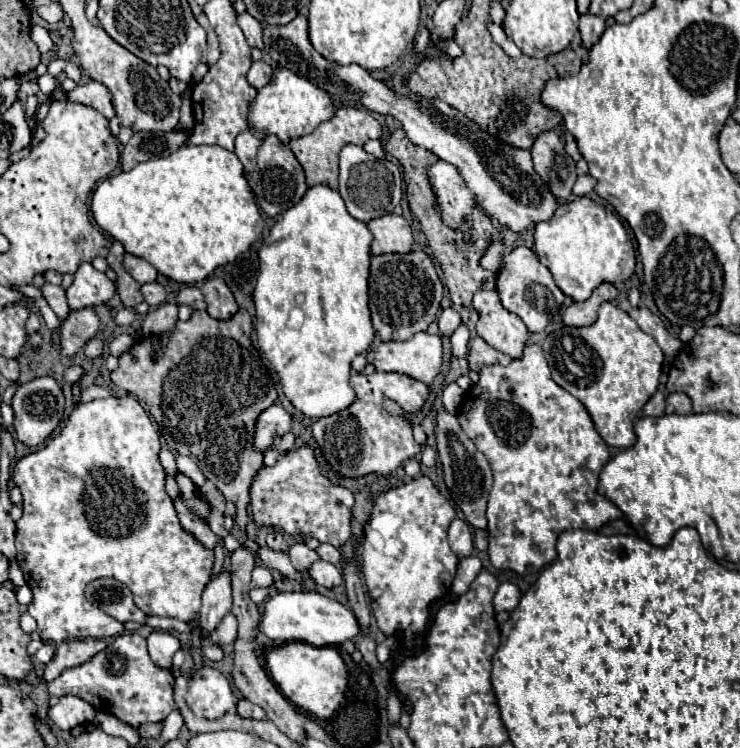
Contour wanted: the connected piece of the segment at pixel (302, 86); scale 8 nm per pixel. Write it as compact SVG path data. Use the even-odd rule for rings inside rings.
M276 68L270 84L258 90L258 96L250 106L248 126L256 138L262 138L262 134L276 134L284 144L288 144L294 138L310 134L320 122L330 120L334 112L336 104L326 90L310 84L310 80L290 72L288 68Z

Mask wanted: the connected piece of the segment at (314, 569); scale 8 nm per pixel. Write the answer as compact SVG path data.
M316 560L306 574L308 574L308 578L314 580L318 586L334 588L334 586L340 586L340 584L342 584L342 572L340 572L334 564L328 564L328 562L324 562L324 560Z

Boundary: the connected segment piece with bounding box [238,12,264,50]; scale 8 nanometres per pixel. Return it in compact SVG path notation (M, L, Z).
M242 14L242 16L238 16L238 24L240 24L240 28L242 28L242 32L244 32L244 36L246 36L246 40L248 40L248 44L250 46L256 46L256 48L264 48L264 42L262 42L262 24L258 22L258 20L254 20L250 14Z

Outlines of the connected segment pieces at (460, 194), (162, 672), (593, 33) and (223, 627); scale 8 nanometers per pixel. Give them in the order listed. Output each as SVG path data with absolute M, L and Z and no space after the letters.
M438 160L428 170L432 188L436 192L436 208L442 214L442 220L450 228L458 228L470 208L478 206L470 190L466 188L462 176L448 162Z
M124 632L106 650L98 652L86 664L64 670L56 680L48 684L48 692L54 696L78 696L96 710L108 712L132 728L144 724L164 722L166 716L176 710L174 698L174 676L166 668L158 668L146 648L146 638L138 632Z
M582 14L580 16L580 24L578 24L578 30L582 34L582 42L586 48L590 48L598 38L600 34L604 32L606 28L606 20L602 16L590 16L590 14Z
M226 614L226 616L222 618L222 622L220 622L214 630L210 630L210 632L202 632L202 630L200 630L200 634L202 634L204 638L208 638L212 644L222 646L222 644L230 644L230 642L236 638L236 630L238 630L236 616L234 616L234 614Z

